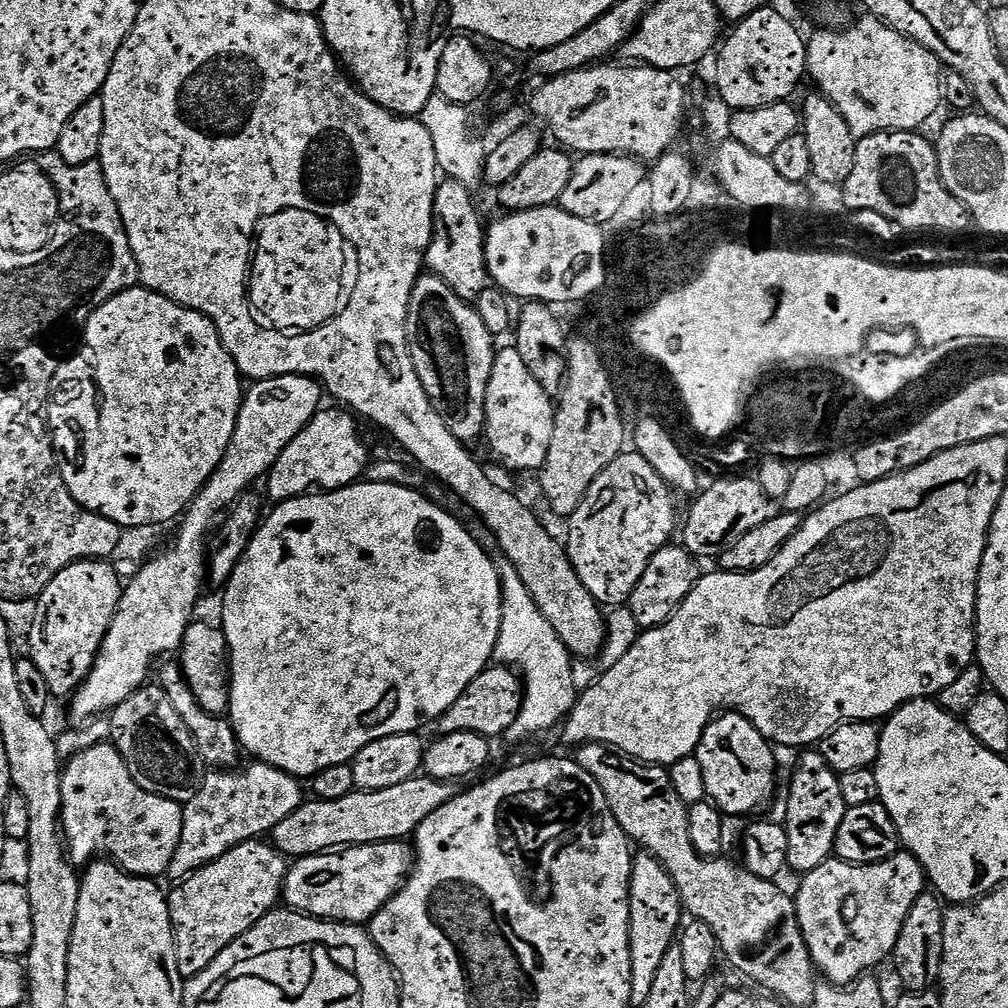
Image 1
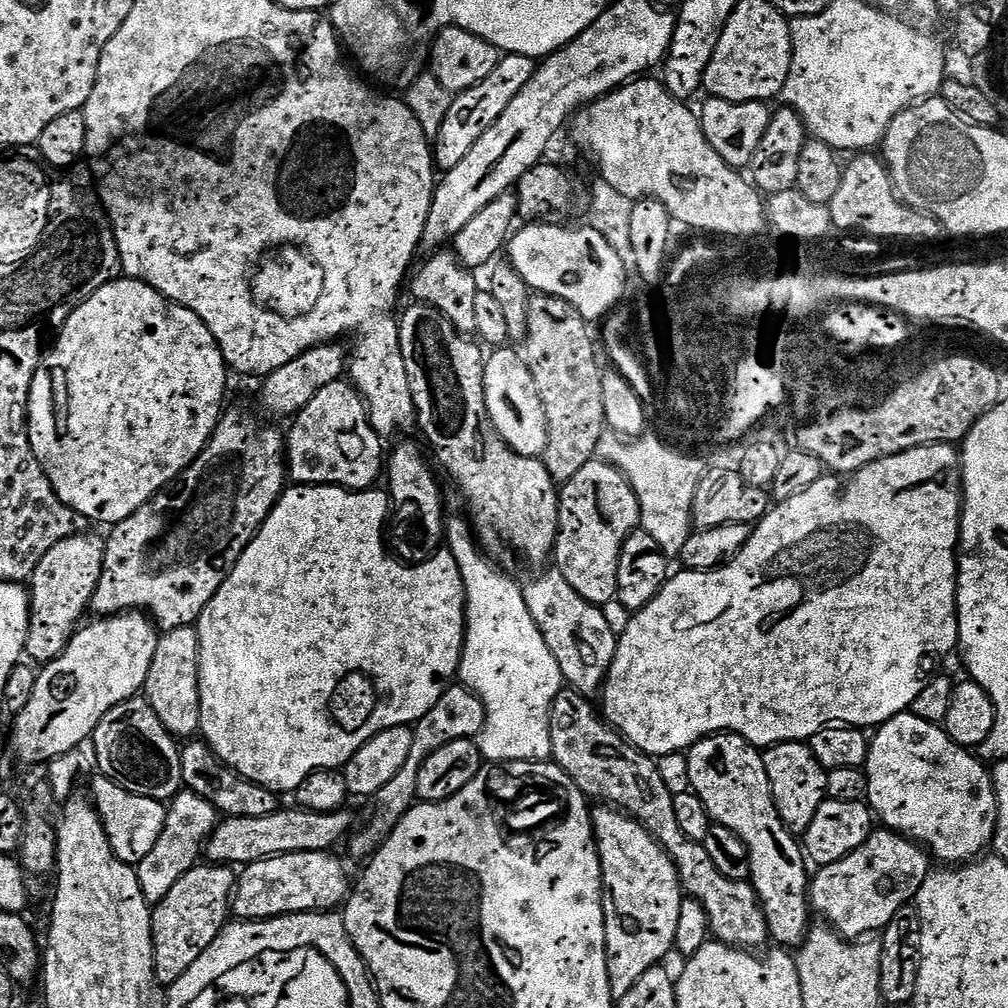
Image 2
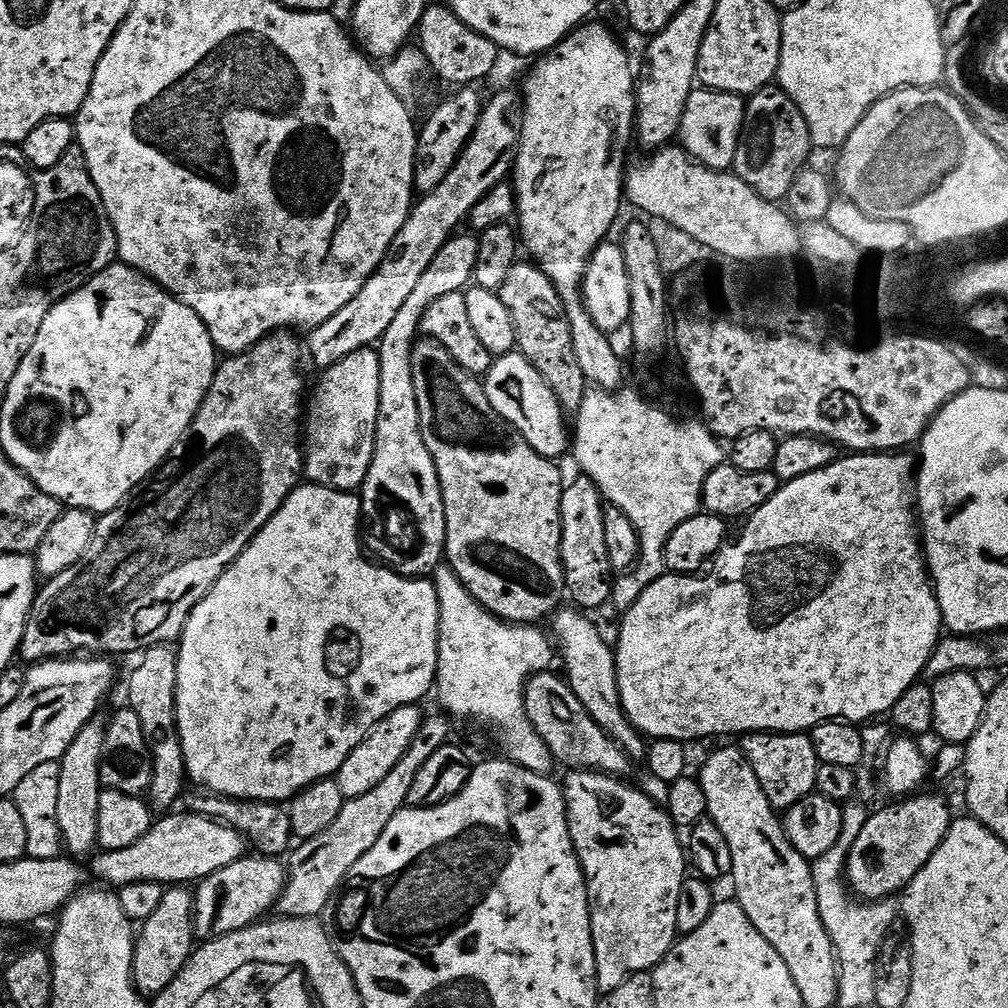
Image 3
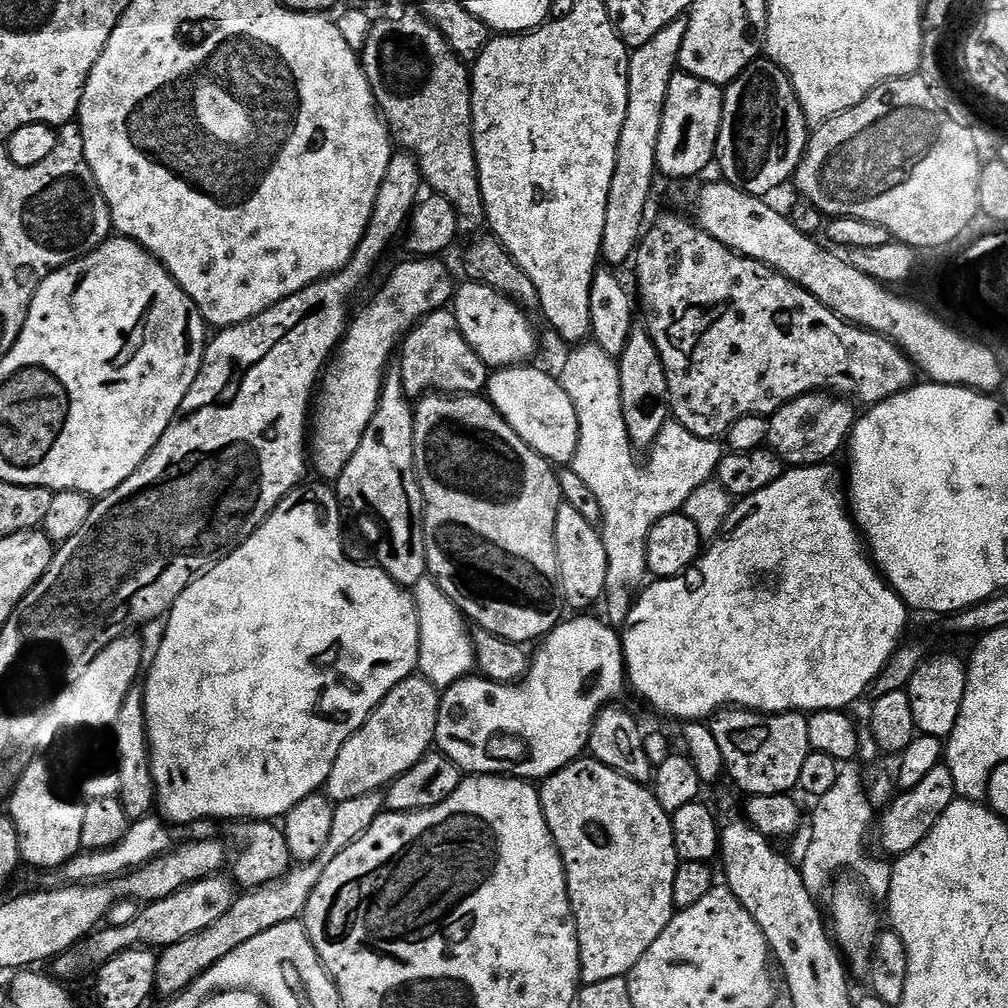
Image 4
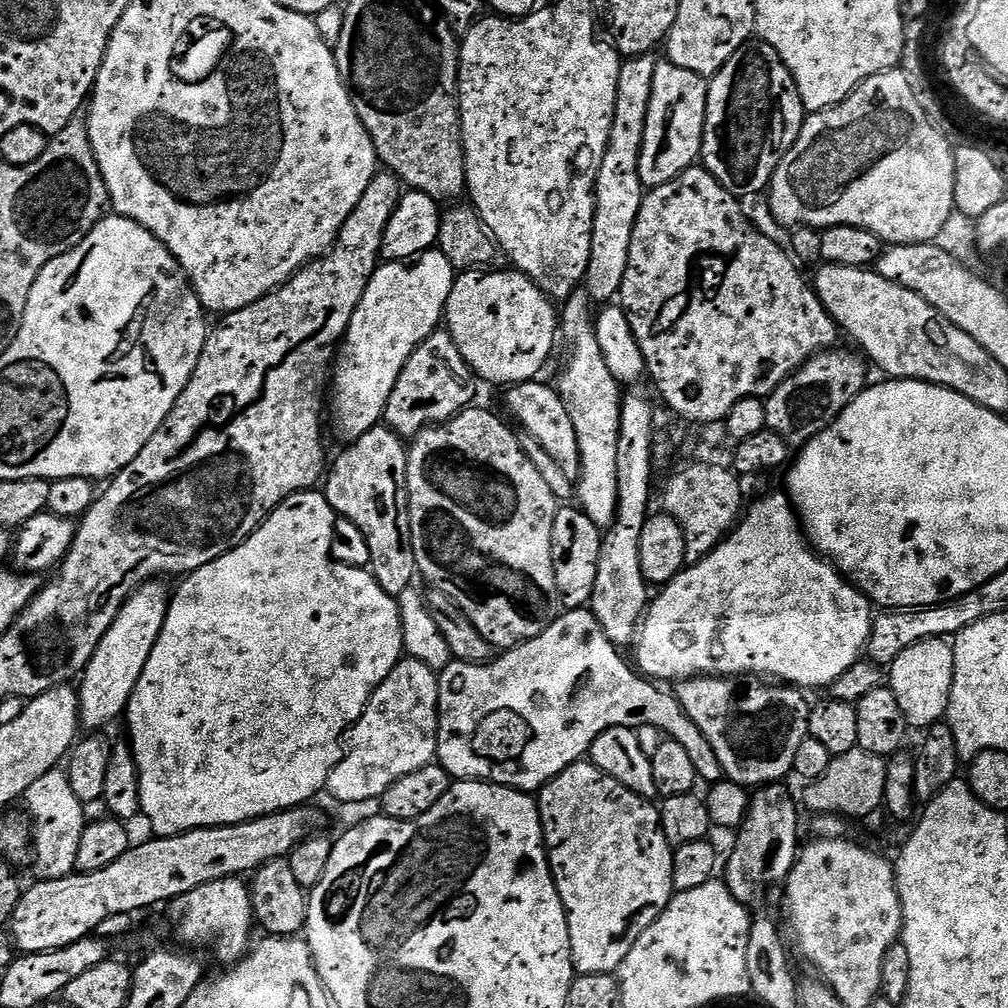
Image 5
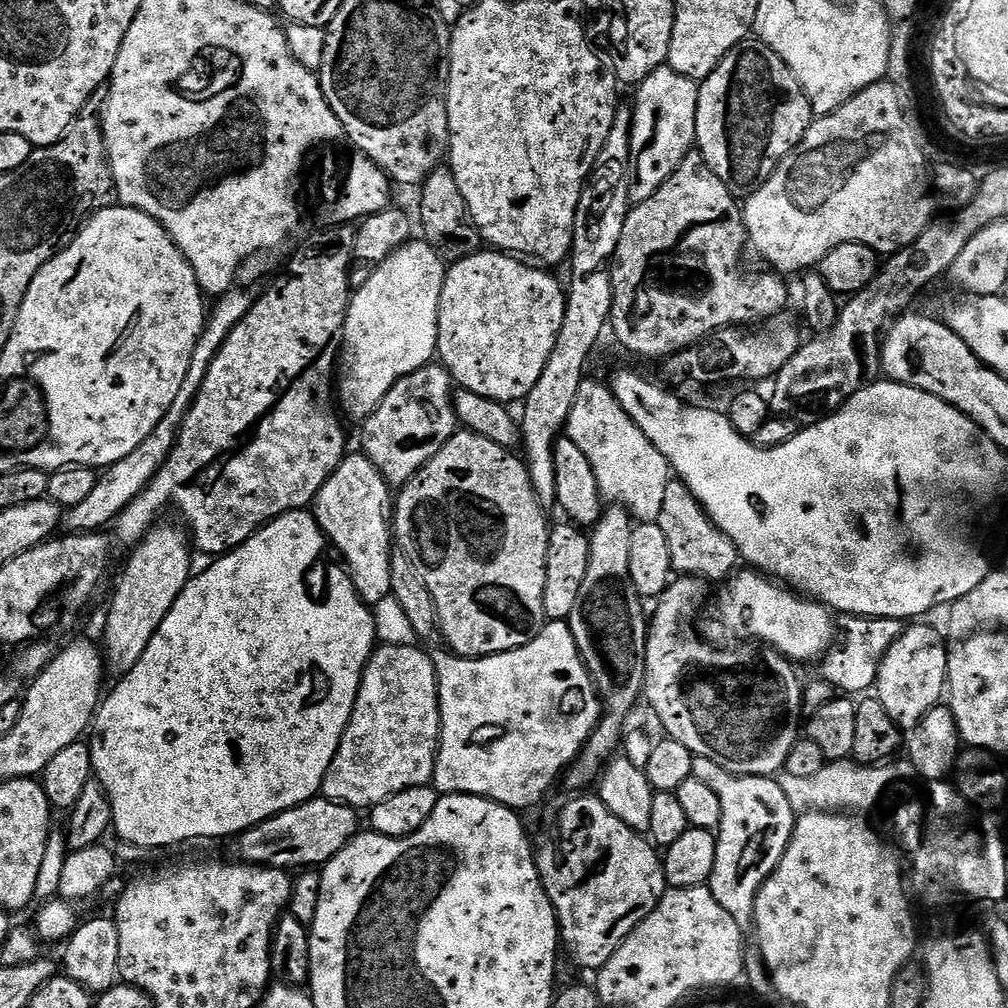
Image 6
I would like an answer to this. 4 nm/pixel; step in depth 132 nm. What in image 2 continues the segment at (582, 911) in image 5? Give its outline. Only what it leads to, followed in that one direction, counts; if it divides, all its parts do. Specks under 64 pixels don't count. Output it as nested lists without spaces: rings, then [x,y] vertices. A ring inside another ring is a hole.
[[[612,806],[596,807],[591,809],[591,819],[601,860],[608,981],[613,1001],[617,1001],[646,970],[666,961],[668,951],[675,949],[678,910],[682,910],[685,897],[676,864],[640,821]]]

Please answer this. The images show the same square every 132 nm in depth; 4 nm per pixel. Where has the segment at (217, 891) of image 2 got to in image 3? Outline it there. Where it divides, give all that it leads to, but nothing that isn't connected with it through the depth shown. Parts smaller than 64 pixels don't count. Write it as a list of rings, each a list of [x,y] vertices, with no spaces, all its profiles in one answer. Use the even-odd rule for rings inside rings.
[[[172,886],[167,889],[158,902],[158,910],[150,918],[142,921],[135,937],[134,962],[132,963],[132,982],[141,996],[154,998],[186,966],[194,951],[194,896],[187,887]]]

